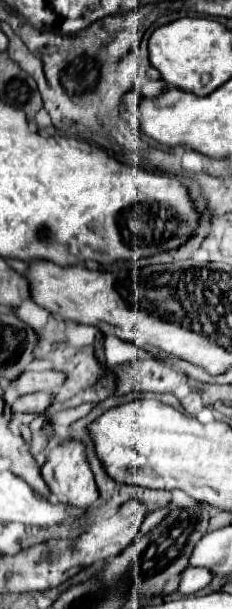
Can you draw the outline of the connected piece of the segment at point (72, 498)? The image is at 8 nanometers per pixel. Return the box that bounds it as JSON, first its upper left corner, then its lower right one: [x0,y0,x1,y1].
[42,442,98,510]

